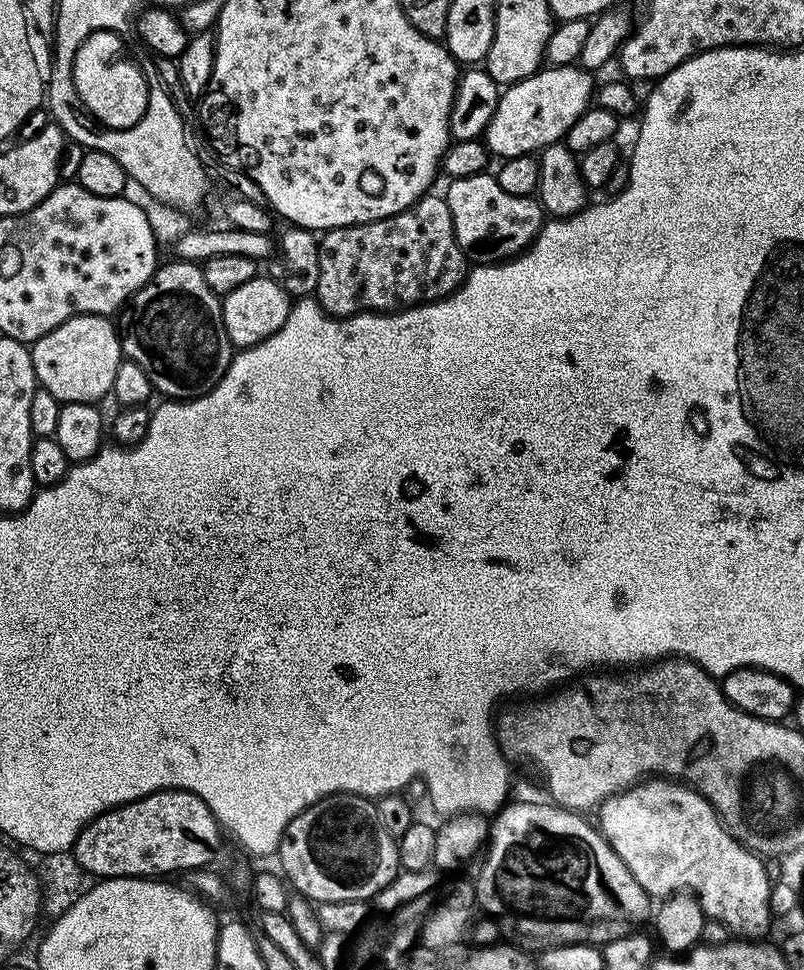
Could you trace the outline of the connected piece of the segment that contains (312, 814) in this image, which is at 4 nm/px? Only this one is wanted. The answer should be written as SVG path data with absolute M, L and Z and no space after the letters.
M335 792L323 796L308 808L303 808L280 835L279 856L279 871L283 879L289 885L292 883L300 896L317 905L347 900L371 901L374 894L401 871L397 841L382 826L382 822L378 822L375 803L369 797L349 792Z

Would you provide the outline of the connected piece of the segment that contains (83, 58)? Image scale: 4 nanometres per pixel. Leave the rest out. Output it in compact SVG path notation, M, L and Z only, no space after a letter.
M94 31L83 40L75 55L75 89L84 108L106 128L129 129L145 116L149 104L149 87L143 69L120 58L123 38L117 31Z

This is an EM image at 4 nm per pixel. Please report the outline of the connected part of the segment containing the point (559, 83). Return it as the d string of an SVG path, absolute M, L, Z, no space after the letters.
M544 66L533 76L507 85L501 91L498 110L494 110L494 118L490 118L490 126L482 137L489 153L496 158L527 156L539 153L540 149L551 144L561 143L570 126L574 126L574 122L578 122L580 115L587 112L590 107L590 101L594 96L594 83L592 84L588 76L591 75L579 66Z

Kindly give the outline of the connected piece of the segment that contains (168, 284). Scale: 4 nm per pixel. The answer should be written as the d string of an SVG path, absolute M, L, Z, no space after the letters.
M179 258L173 264L161 263L156 273L132 295L118 320L123 359L142 366L153 389L169 401L193 400L204 396L226 374L234 355L234 345L226 334L221 297L206 286L204 269L199 263Z

